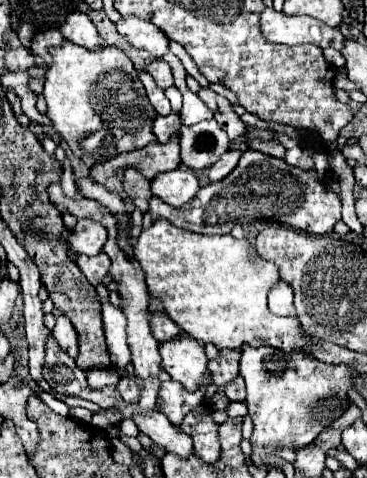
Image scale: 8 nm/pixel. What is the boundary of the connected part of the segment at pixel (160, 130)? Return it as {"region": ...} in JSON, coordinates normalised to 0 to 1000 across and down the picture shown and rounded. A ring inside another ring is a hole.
{"region":[[[469,234],[458,243],[425,243],[420,259],[414,259],[414,276],[431,289],[431,297],[458,297],[463,285],[469,285],[469,276],[480,268],[490,268],[490,264],[496,264],[490,259],[490,243],[480,234]]]}

